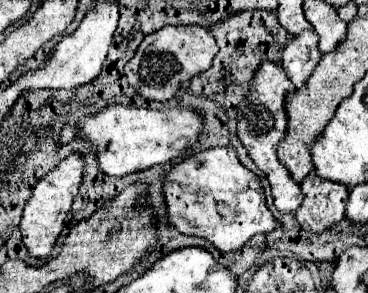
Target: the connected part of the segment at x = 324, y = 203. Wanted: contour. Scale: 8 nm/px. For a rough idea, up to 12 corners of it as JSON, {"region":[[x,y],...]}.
{"region":[[310,172],[294,216],[320,234],[344,218],[344,184]]}

